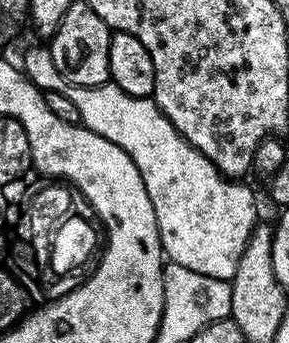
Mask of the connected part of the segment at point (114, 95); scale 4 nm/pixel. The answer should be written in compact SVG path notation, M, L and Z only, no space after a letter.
M46 46L28 49L20 59L20 67L36 87L65 94L79 108L82 127L100 134L100 138L108 138L108 142L120 146L132 158L144 178L144 190L148 190L169 263L188 266L188 270L208 274L208 278L234 277L236 266L240 266L240 254L244 254L244 246L259 219L252 189L223 176L212 161L178 133L153 98L124 94L124 90L109 82L77 88L58 73Z

